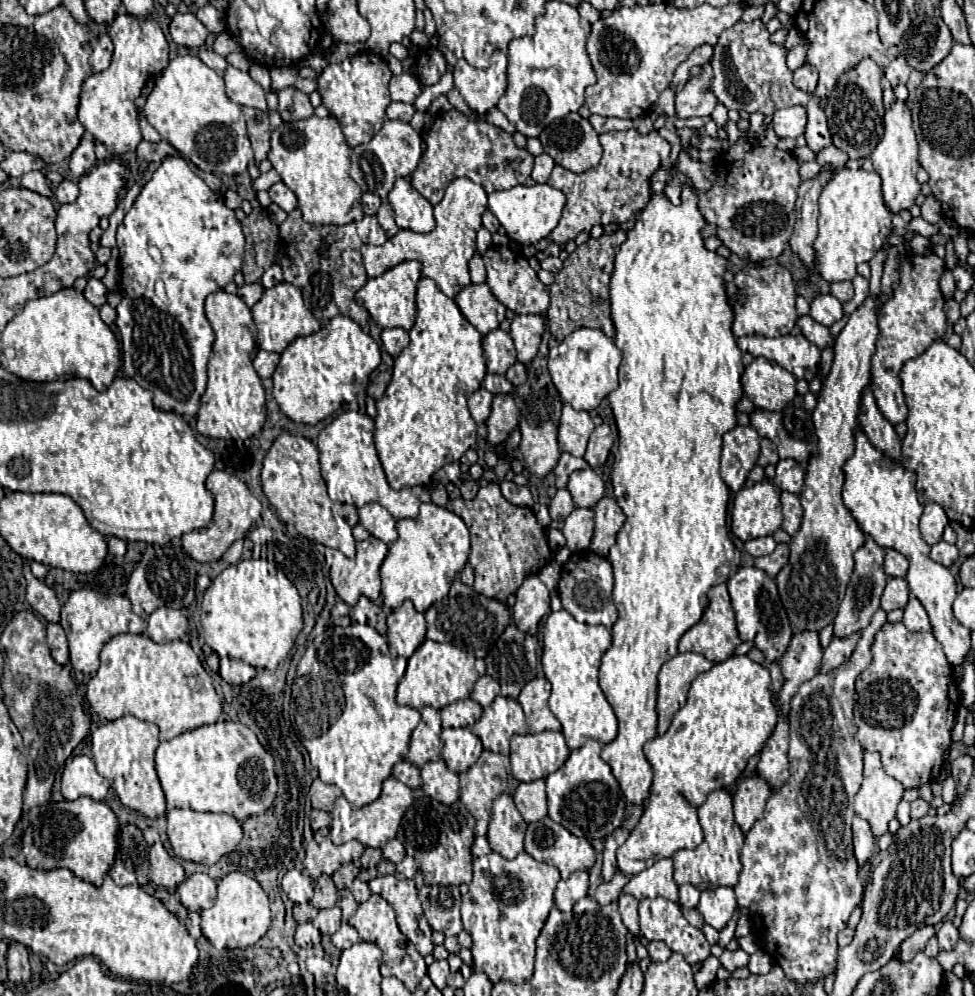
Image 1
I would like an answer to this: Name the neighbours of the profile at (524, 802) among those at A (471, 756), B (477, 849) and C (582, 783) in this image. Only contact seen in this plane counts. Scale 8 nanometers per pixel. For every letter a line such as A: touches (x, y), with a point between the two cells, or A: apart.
A: apart
B: apart
C: touches (545, 791)

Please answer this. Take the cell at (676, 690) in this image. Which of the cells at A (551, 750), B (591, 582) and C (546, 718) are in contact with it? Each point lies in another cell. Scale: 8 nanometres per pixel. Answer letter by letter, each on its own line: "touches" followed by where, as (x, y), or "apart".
A: apart
B: apart
C: apart

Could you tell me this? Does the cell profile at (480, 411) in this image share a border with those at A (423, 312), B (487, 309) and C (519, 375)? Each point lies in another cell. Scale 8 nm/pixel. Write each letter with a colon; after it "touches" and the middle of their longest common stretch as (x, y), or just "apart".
A: touches (469, 409)
B: apart
C: apart

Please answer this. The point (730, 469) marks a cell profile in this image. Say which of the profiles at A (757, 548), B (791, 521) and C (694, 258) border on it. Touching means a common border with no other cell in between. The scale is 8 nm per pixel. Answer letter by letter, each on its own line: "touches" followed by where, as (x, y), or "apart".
A: apart
B: apart
C: touches (719, 460)

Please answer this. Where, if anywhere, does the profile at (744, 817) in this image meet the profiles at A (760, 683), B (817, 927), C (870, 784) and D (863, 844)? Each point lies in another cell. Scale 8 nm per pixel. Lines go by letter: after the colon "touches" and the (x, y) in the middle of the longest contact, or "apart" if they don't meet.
A: touches (737, 781)
B: touches (762, 812)
C: apart
D: apart

